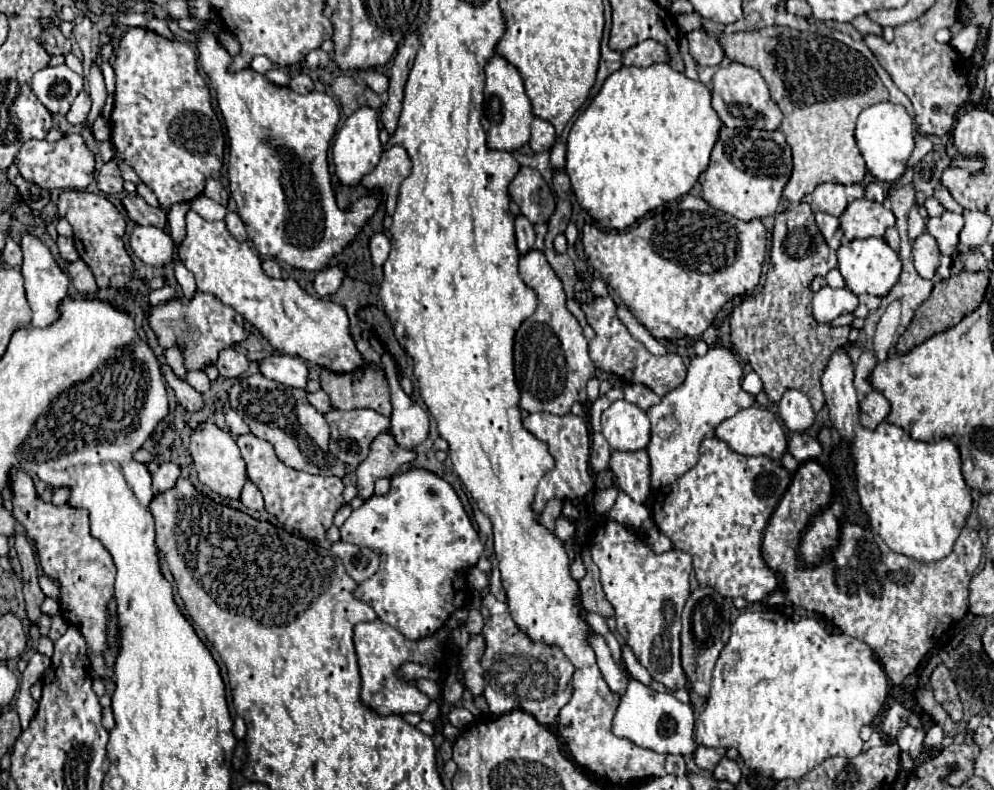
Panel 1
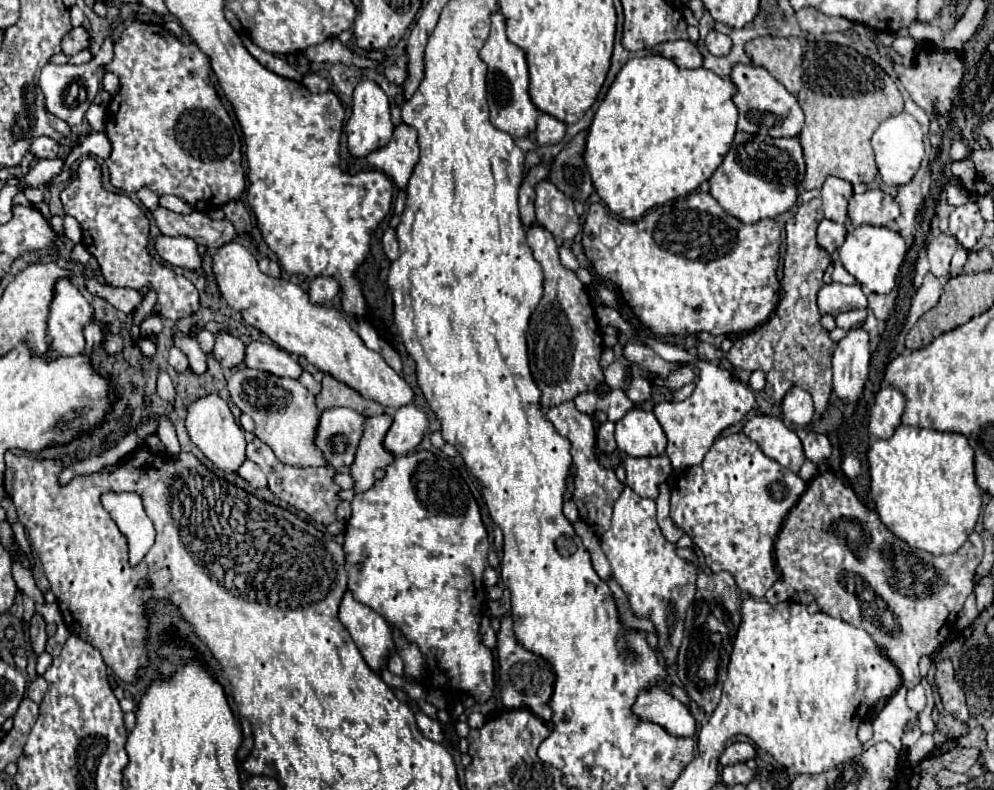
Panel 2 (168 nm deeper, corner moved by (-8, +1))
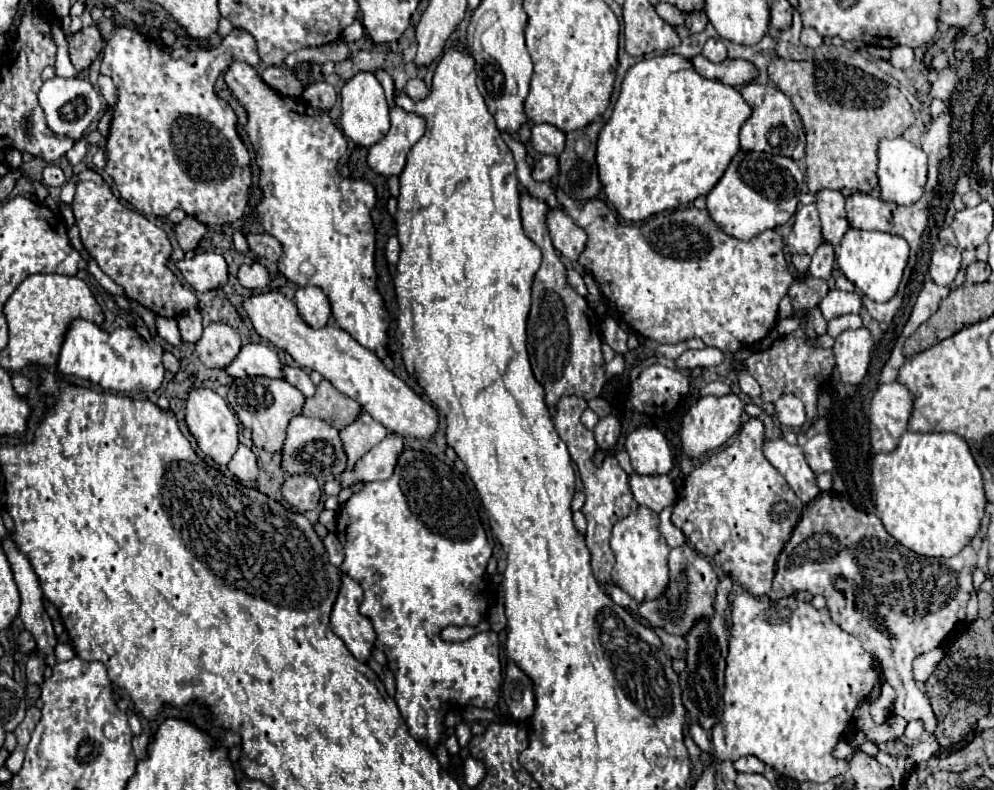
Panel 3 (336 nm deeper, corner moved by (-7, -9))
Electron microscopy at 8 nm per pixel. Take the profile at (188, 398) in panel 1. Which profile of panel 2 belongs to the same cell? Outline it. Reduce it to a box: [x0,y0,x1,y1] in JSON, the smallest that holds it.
[169,346,189,372]

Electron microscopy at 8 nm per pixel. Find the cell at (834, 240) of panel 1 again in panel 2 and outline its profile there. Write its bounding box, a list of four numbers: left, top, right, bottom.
[817,218,847,254]

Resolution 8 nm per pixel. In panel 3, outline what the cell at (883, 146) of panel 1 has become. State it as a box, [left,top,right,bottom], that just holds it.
[878,136,928,206]

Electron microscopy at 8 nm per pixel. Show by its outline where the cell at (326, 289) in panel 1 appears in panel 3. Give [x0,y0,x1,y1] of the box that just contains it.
[294,286,330,328]

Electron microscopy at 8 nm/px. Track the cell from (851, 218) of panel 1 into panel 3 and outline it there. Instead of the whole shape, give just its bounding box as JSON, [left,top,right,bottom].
[846,192,892,230]

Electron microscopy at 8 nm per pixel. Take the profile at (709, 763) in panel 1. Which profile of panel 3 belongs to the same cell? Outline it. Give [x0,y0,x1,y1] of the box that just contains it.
[734,756,764,774]

